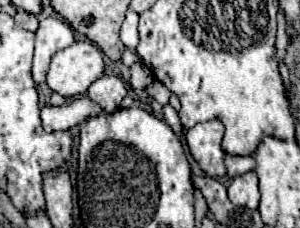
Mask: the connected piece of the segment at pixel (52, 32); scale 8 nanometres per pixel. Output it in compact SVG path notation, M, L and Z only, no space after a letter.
M48 16L40 20L40 26L36 30L36 52L34 52L34 66L32 66L32 78L36 84L44 82L46 68L50 58L68 46L74 44L74 30L68 22L56 16Z

